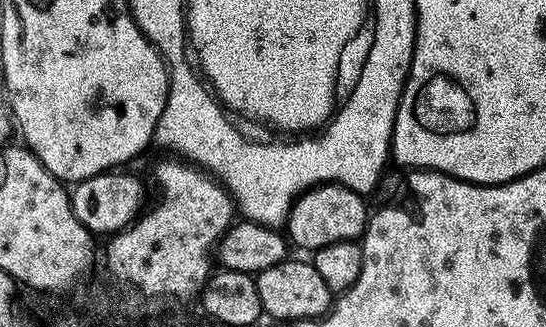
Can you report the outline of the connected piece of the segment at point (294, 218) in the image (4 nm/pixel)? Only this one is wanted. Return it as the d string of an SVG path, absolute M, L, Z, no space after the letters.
M327 183L314 187L312 191L306 191L289 214L287 235L292 246L302 247L306 253L312 253L327 245L358 242L368 229L371 218L371 210L369 211L365 203L366 196L337 183Z

